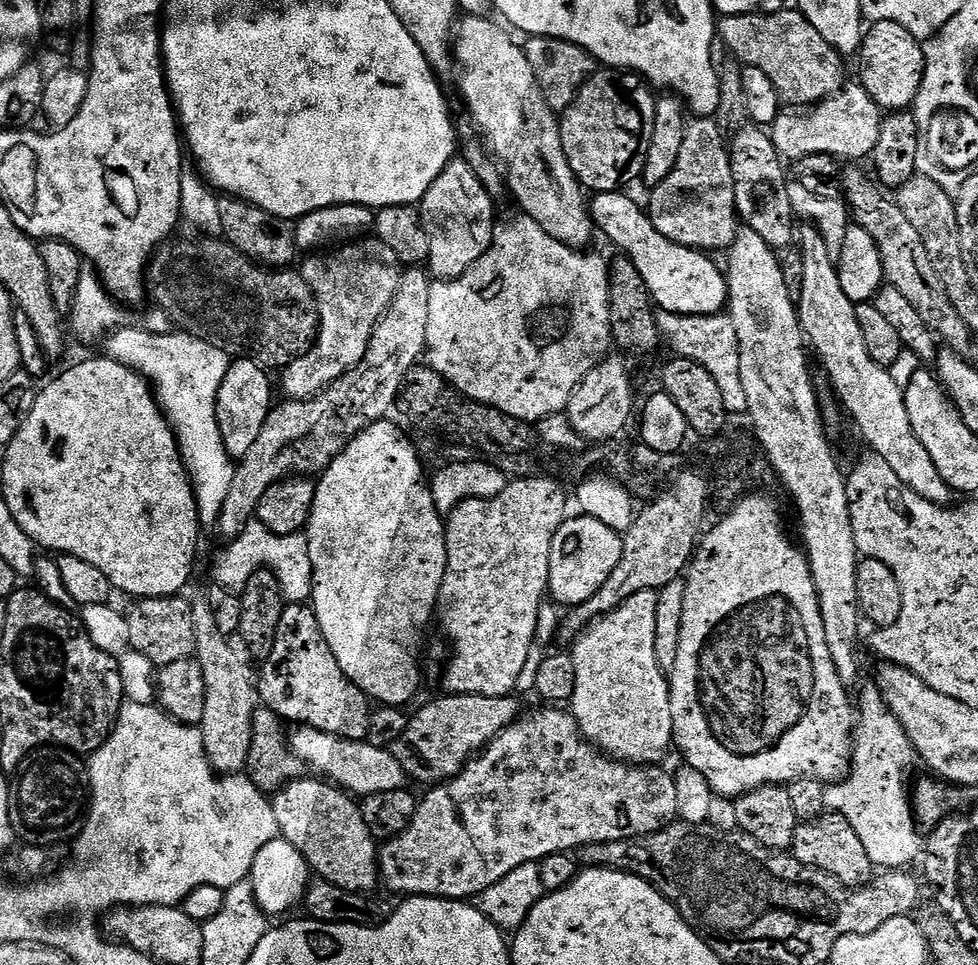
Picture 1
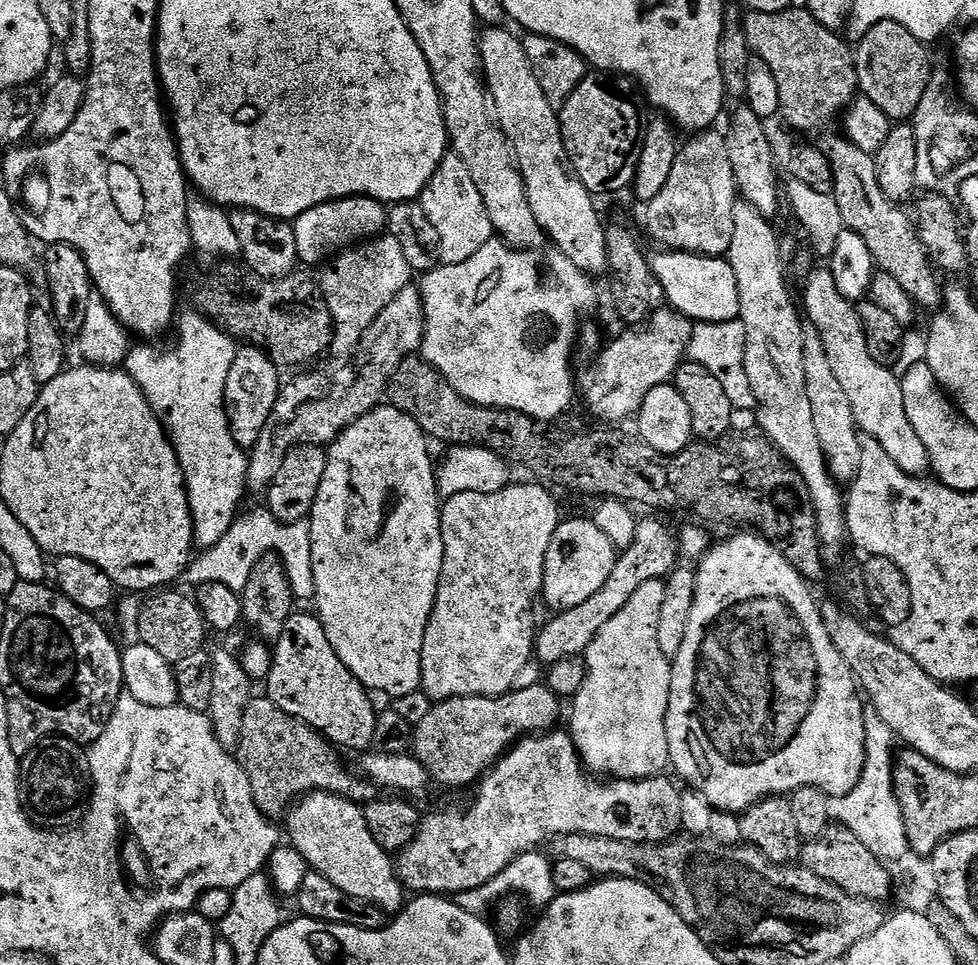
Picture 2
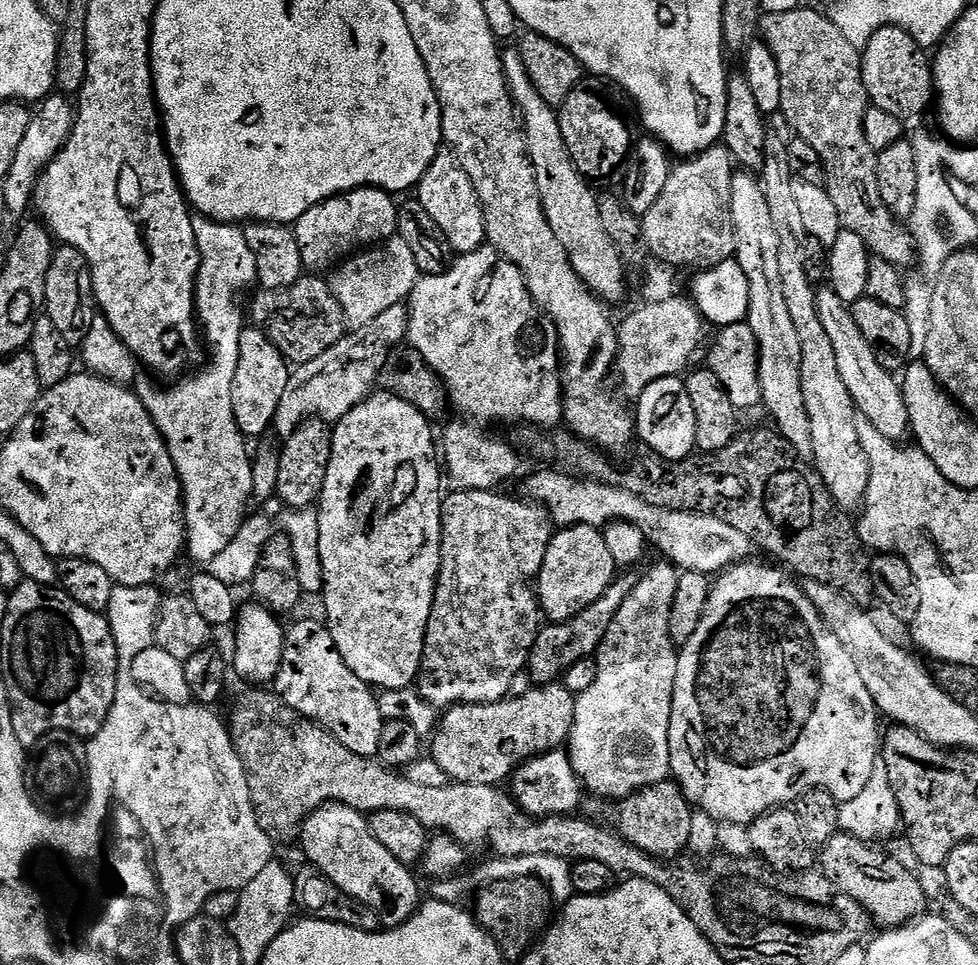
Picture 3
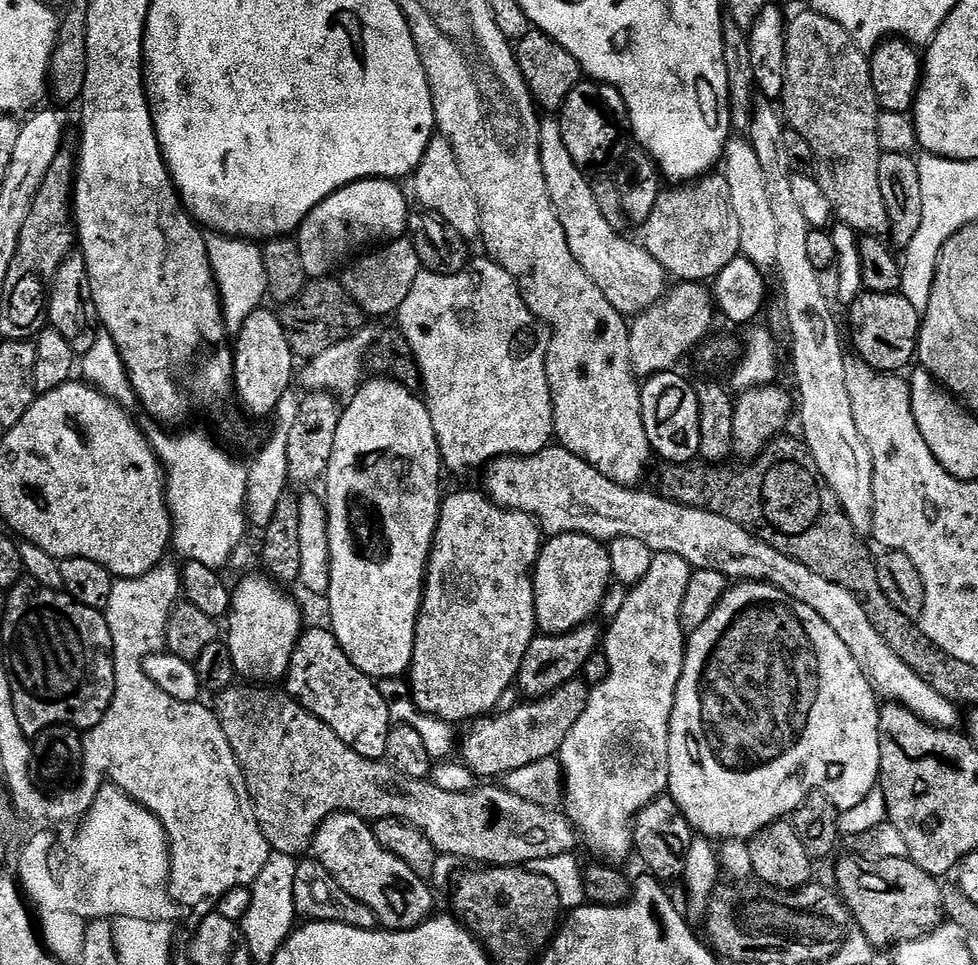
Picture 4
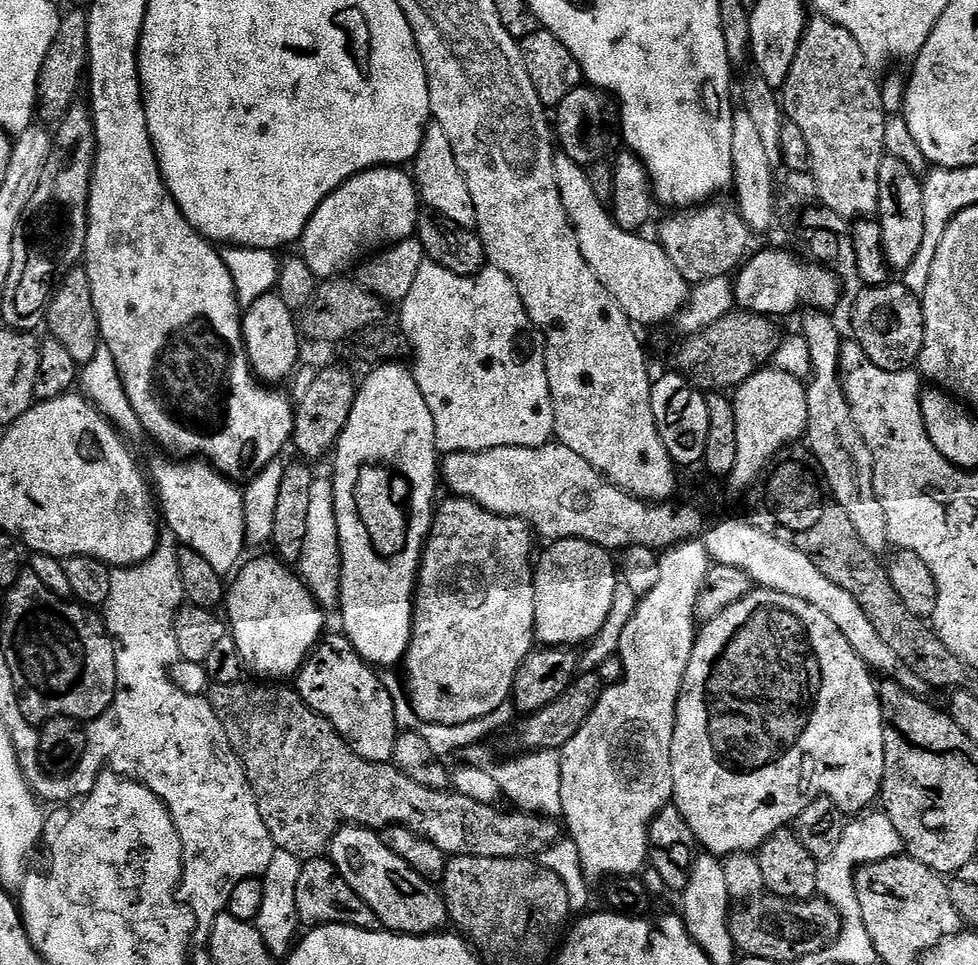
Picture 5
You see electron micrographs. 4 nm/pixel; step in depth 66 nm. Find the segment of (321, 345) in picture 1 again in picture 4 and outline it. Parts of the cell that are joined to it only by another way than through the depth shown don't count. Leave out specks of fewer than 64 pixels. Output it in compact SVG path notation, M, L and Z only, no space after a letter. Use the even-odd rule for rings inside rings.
M401 238L385 243L364 255L353 259L343 269L345 272L342 283L348 297L369 317L399 313L402 302L406 302L406 294L410 294L410 289L414 286L414 278L418 278L422 270L418 250L414 250L411 240Z

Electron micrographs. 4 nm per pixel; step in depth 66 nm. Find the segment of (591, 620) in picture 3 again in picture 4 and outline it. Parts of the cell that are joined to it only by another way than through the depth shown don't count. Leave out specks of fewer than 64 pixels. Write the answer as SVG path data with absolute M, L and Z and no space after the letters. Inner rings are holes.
M596 622L578 626L569 632L545 636L538 634L526 646L526 654L522 657L522 666L516 675L515 687L519 688L521 697L529 700L541 700L554 690L566 686L566 682L577 679L581 675L586 662L598 652L602 644L602 628Z

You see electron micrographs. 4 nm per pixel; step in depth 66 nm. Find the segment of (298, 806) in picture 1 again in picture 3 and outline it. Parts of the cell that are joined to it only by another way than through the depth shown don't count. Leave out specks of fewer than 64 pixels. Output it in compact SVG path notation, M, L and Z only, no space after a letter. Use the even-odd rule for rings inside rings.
M324 804L306 818L300 830L298 844L308 855L307 863L320 868L338 890L346 890L350 898L366 902L374 914L378 914L385 929L406 923L422 903L420 884L412 877L413 869L398 862L370 834L365 813L355 812L345 804Z

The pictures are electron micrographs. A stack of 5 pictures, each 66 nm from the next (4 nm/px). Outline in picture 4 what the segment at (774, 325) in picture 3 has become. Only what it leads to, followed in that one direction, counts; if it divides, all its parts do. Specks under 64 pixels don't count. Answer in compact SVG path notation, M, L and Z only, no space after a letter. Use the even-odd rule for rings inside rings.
M729 139L722 157L722 175L730 186L730 202L734 206L734 216L738 218L738 226L742 230L742 255L761 270L775 269L778 258L778 229L766 190L766 174L762 174L762 165L758 162L758 154L755 153L750 139Z

